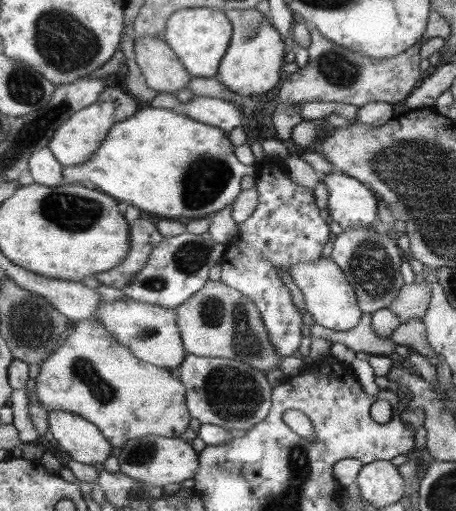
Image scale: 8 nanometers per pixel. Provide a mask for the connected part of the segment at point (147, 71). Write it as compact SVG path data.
M144 35L135 38L133 49L148 88L169 94L188 88L192 76L162 37Z

